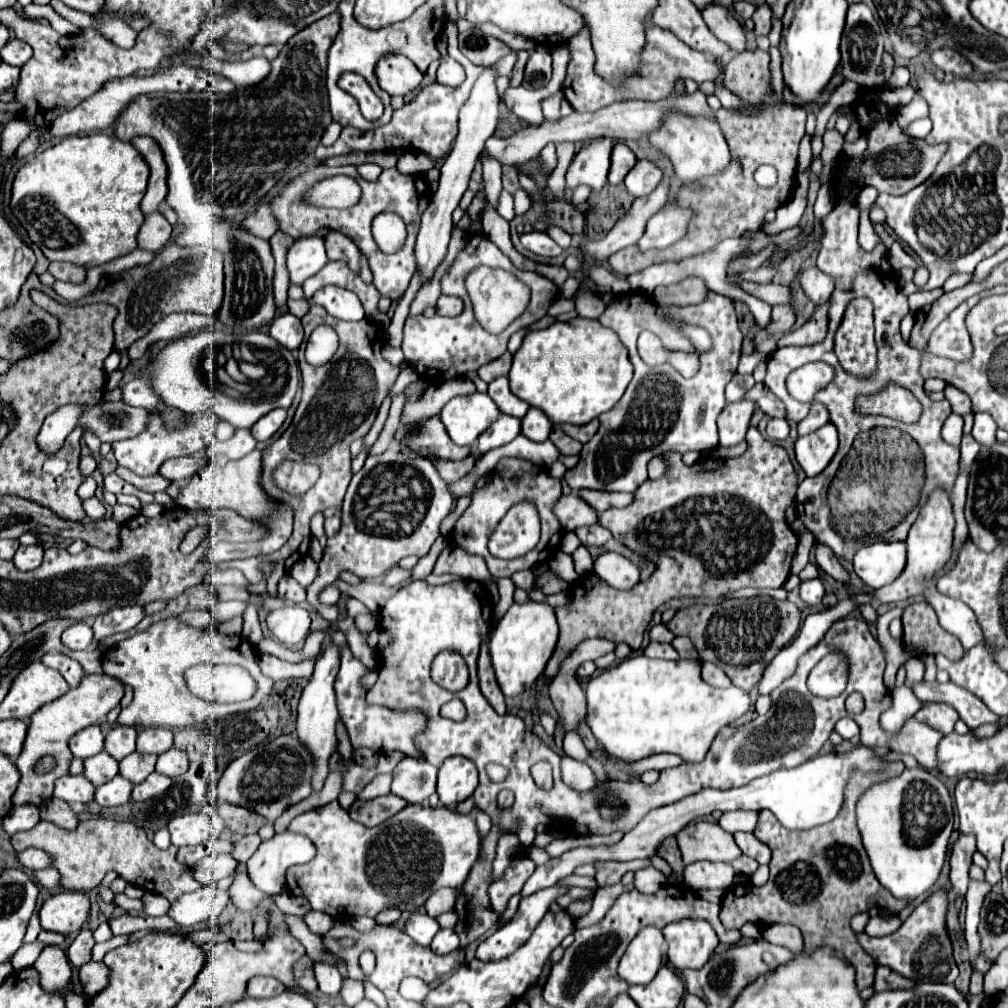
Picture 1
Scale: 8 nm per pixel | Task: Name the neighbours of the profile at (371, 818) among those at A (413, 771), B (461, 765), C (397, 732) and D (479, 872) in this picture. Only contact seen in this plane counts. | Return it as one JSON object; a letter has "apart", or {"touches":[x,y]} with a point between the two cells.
{"A":{"touches":[400,797]},"B":"apart","C":"apart","D":"apart"}

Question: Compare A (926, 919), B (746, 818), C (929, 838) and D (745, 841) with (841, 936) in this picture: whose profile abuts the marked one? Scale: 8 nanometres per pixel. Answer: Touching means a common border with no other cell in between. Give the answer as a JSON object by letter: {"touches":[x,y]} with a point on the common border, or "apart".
{"A":{"touches":[865,950]},"B":{"touches":[757,822]},"C":{"touches":[864,845]},"D":{"touches":[766,844]}}

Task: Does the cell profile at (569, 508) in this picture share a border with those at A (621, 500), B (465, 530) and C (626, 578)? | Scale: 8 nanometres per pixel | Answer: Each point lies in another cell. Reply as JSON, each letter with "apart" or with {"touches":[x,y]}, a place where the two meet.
{"A":{"touches":[587,503]},"B":{"touches":[554,514]},"C":"apart"}

